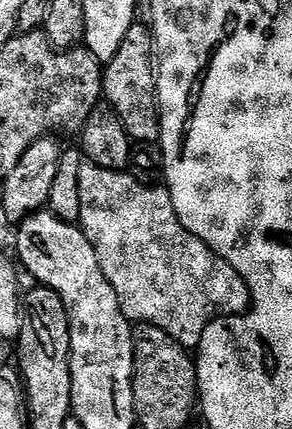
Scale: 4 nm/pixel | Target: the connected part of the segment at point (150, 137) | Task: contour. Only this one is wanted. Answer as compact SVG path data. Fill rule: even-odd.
M149 24L128 27L128 35L120 43L120 51L105 62L102 74L105 104L116 111L124 131L134 143L154 143L161 138L162 122L158 119L158 78L154 35Z

